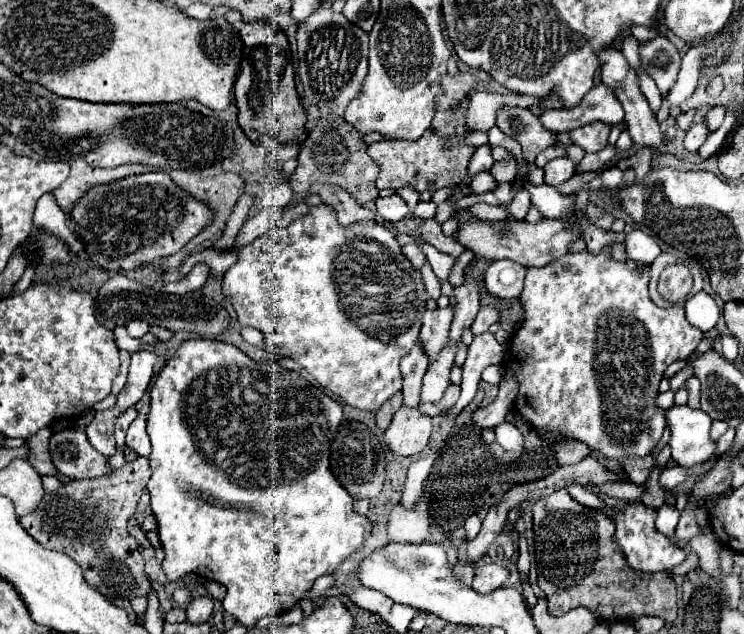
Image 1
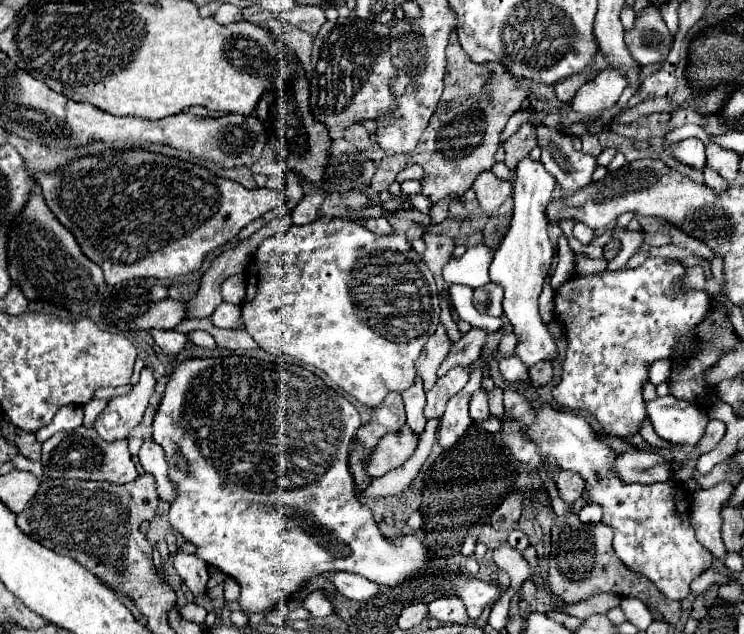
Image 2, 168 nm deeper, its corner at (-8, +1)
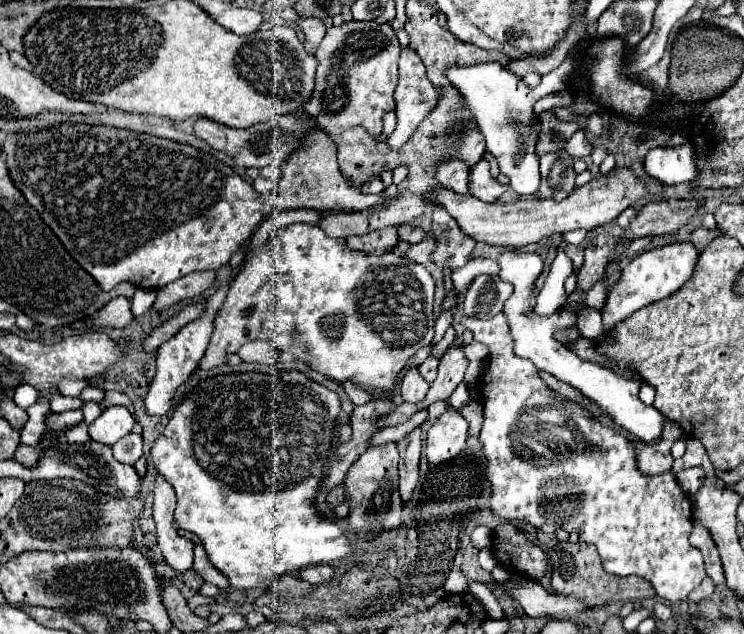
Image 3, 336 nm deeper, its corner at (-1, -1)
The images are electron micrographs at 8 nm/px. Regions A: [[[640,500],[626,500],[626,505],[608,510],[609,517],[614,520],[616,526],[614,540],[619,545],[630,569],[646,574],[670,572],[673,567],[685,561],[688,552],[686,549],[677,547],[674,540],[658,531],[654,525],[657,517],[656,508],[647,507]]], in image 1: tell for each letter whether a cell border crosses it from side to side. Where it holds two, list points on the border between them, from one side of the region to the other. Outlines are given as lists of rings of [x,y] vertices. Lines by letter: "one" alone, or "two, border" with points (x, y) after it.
A: one

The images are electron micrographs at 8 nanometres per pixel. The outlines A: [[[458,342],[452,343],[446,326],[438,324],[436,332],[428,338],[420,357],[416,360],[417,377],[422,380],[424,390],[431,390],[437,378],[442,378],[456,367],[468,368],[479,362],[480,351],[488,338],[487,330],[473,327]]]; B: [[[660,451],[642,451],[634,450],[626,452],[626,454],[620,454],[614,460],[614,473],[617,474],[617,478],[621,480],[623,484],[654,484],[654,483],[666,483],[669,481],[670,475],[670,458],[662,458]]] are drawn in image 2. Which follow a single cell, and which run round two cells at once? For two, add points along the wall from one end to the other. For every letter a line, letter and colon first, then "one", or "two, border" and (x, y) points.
A: two, border (453, 343), (437, 369), (437, 377)
B: one

